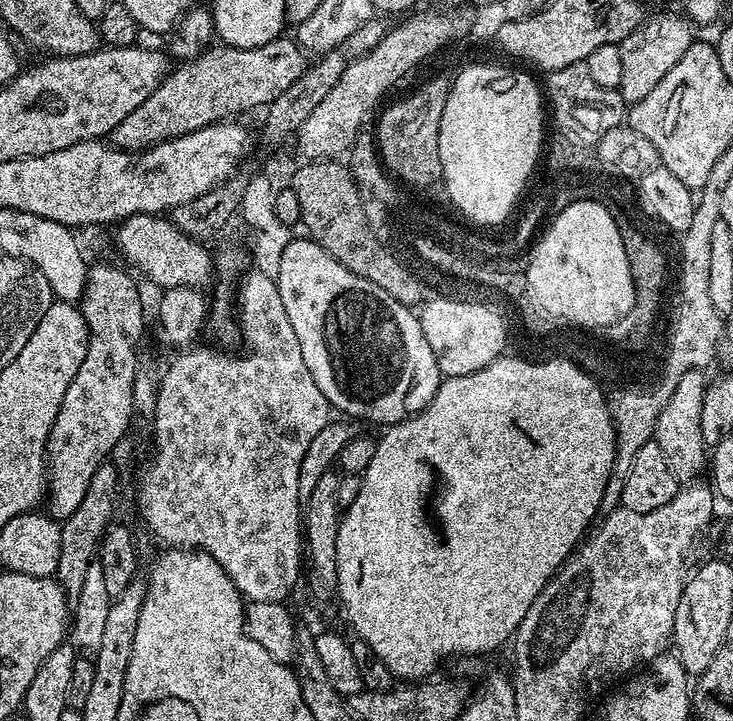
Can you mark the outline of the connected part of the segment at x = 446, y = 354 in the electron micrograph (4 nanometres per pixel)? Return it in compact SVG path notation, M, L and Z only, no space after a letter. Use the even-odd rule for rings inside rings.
M461 298L454 300L425 299L419 309L422 334L426 334L426 342L430 342L430 350L434 350L434 358L440 367L441 377L469 376L490 362L505 355L509 340L503 337L500 321L484 309L469 307Z

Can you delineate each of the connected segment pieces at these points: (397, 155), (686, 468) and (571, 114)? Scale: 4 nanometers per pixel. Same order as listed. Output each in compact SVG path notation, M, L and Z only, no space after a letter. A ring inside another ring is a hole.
M433 74L409 96L394 101L384 113L379 113L380 124L375 125L374 132L381 136L384 155L392 168L396 168L400 175L412 180L412 183L431 183L436 179L437 172L444 168L436 155L437 121L444 105L444 94L445 80L439 74Z
M699 368L682 374L678 386L670 394L670 402L662 406L662 414L656 419L656 435L658 446L662 446L662 454L666 454L666 462L676 475L677 481L692 482L700 471L710 464L710 452L702 438L702 398L706 387L705 373Z
M587 63L571 64L562 70L551 70L547 73L546 104L552 107L551 123L568 131L574 142L595 145L596 141L606 134L606 130L617 127L625 119L626 105L622 94L615 88L598 86L594 78L590 78Z

